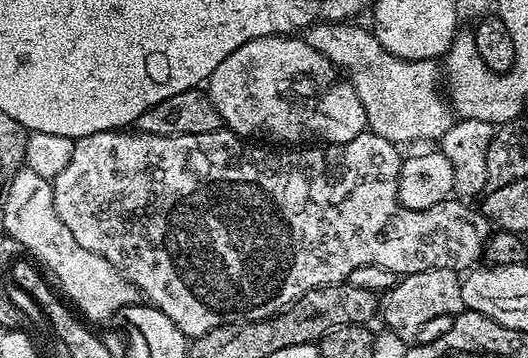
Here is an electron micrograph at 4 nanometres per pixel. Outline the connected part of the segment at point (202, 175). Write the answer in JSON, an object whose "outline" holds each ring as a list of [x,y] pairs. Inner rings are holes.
{"outline":[[[225,128],[196,136],[152,136],[105,130],[75,141],[72,160],[68,160],[64,172],[60,172],[52,180],[54,207],[58,219],[66,225],[68,232],[72,232],[80,248],[88,248],[88,252],[104,256],[104,260],[112,263],[138,289],[139,295],[147,303],[162,310],[164,316],[168,316],[168,320],[172,320],[187,339],[193,340],[221,326],[271,318],[309,290],[317,291],[319,288],[345,283],[352,268],[360,268],[364,264],[377,264],[380,268],[388,268],[396,276],[405,276],[432,268],[462,272],[473,267],[483,257],[492,227],[490,221],[482,215],[481,209],[474,207],[473,210],[471,203],[466,200],[447,200],[430,210],[411,210],[406,214],[409,209],[404,208],[398,200],[398,185],[390,182],[386,174],[378,174],[378,178],[374,178],[374,142],[382,142],[383,138],[384,136],[373,132],[363,132],[356,136],[356,140],[348,140],[339,146],[326,144],[321,148],[282,148],[278,149],[282,151],[278,151],[253,146],[250,143],[253,141]]]}

